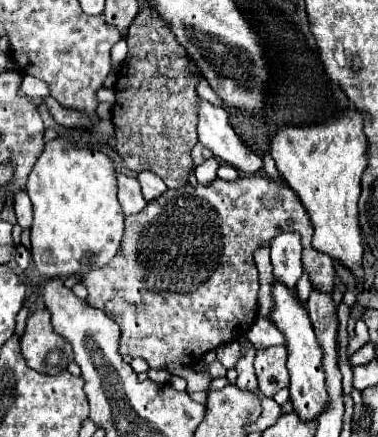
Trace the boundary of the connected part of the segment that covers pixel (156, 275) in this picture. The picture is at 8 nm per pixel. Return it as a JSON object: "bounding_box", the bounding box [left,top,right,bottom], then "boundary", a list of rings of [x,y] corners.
{"bounding_box":[83,176,335,368],"boundary":[[[241,176],[237,178],[235,182],[225,182],[225,180],[215,180],[211,182],[209,186],[201,186],[197,184],[191,186],[183,186],[183,188],[177,188],[177,190],[167,190],[163,196],[151,200],[147,204],[147,208],[139,214],[133,214],[133,216],[127,216],[125,218],[125,236],[123,236],[123,244],[121,244],[121,250],[117,252],[117,256],[111,260],[111,264],[107,264],[105,268],[99,268],[95,272],[89,272],[85,274],[83,278],[83,284],[87,286],[89,290],[89,296],[87,296],[87,304],[91,304],[93,308],[99,308],[103,310],[107,316],[111,316],[119,328],[121,328],[121,340],[119,340],[119,354],[125,356],[129,354],[131,358],[143,358],[147,360],[147,364],[151,368],[161,368],[163,364],[171,364],[171,362],[179,362],[179,364],[185,364],[185,366],[195,366],[201,362],[201,358],[209,352],[209,350],[215,350],[217,346],[225,344],[225,342],[231,342],[231,340],[237,340],[241,336],[247,334],[247,322],[249,326],[253,324],[255,316],[257,316],[257,296],[259,296],[259,274],[257,274],[257,266],[255,266],[255,260],[253,260],[253,252],[263,246],[263,244],[271,244],[271,240],[279,234],[279,232],[297,232],[301,234],[301,242],[303,242],[303,272],[309,274],[309,280],[311,280],[311,286],[315,290],[321,290],[321,292],[333,292],[335,288],[335,268],[333,268],[333,260],[321,252],[315,252],[311,248],[311,222],[309,222],[309,216],[303,208],[303,204],[299,202],[299,198],[295,196],[295,192],[281,180],[273,180],[269,176]]]}

